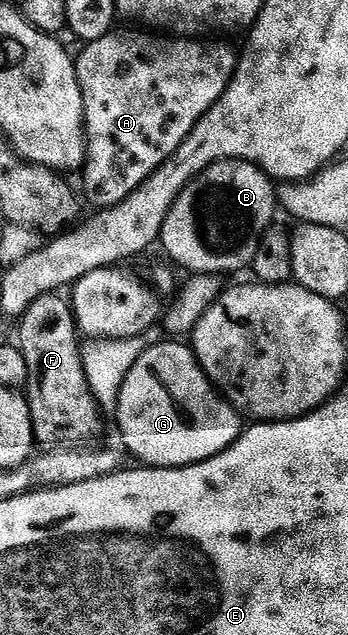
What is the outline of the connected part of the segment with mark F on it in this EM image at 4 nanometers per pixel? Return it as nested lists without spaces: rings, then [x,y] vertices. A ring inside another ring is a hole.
[[[59,293],[44,294],[19,319],[20,351],[26,356],[28,385],[26,397],[32,417],[32,434],[44,448],[80,448],[100,434],[102,411],[92,395],[84,361],[80,355],[81,343],[76,343],[78,327],[76,316],[67,297]]]

